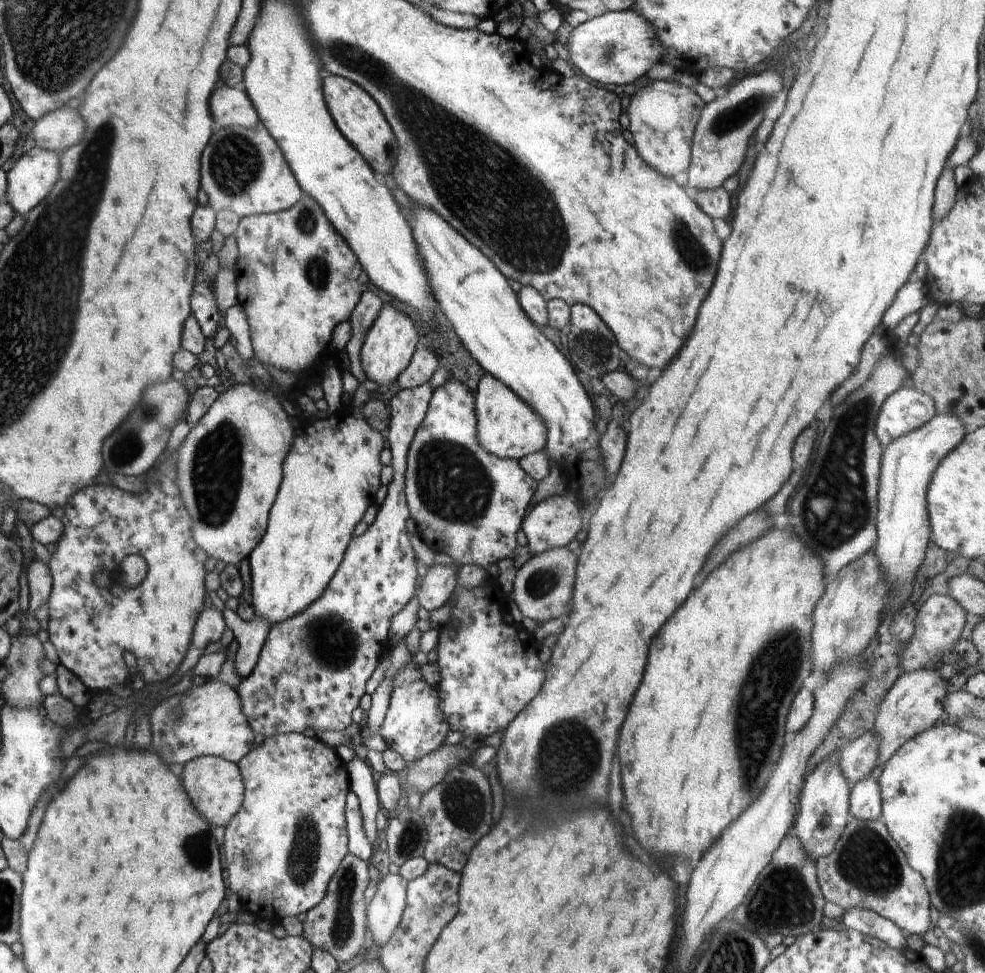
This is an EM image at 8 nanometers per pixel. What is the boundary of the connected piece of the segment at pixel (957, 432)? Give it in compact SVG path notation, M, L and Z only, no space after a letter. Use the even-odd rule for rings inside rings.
M937 414L924 426L904 437L897 438L886 448L883 448L878 487L877 539L874 552L877 554L881 569L885 574L885 581L891 586L891 604L887 607L886 615L894 616L906 605L909 584L924 560L931 534L927 509L927 490L930 481L940 461L954 448L960 446L966 437L966 429L958 417Z

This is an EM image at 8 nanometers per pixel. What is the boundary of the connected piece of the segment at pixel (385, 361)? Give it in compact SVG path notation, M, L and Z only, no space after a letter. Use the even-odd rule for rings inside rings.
M384 302L374 319L370 330L366 333L361 348L361 363L365 370L367 381L380 385L390 384L397 380L398 375L408 366L413 352L418 344L418 333L414 321L396 310L390 303Z

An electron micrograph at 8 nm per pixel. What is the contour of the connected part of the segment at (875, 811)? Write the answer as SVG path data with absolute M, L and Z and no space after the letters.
M866 777L851 786L850 810L852 817L871 821L881 816L881 790L877 780Z

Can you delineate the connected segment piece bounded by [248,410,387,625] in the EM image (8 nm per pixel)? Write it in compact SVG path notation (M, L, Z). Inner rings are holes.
M359 410L354 411L349 417L341 416L338 418L332 416L321 420L314 420L308 424L303 423L302 426L296 427L294 432L293 446L285 456L285 461L283 462L283 479L277 492L278 498L276 498L276 502L274 502L274 506L272 506L272 510L269 512L264 536L248 558L251 570L253 609L256 615L266 617L272 625L301 613L302 609L305 609L310 603L316 601L326 590L326 586L328 586L330 579L334 576L334 573L338 570L338 566L342 562L348 543L354 537L352 534L354 527L362 520L364 512L371 505L371 497L380 488L381 468L383 467L380 462L380 452L387 446L385 434L374 430L365 421L364 416L362 416L362 411L360 412Z

